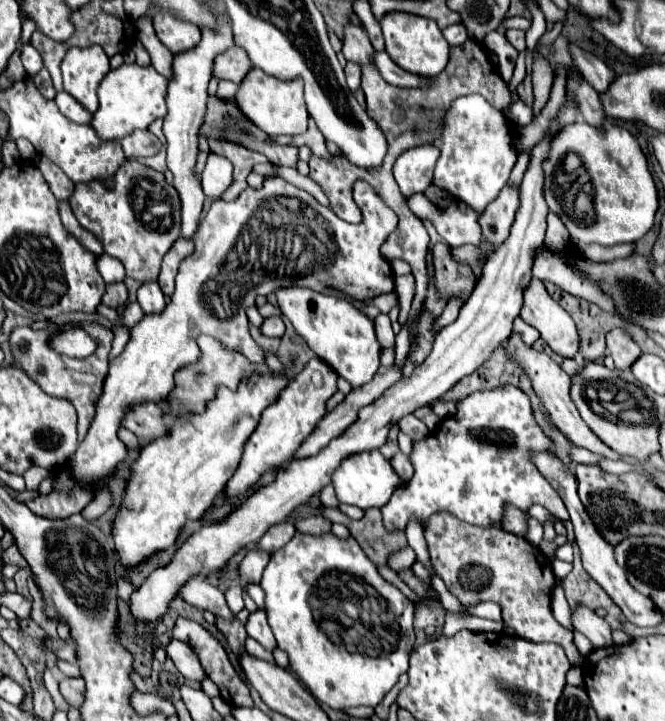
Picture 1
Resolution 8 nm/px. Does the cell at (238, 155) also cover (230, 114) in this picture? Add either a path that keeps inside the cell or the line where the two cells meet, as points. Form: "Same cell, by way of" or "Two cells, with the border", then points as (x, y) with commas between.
Two cells, with the border (209, 141), (217, 139), (240, 143), (250, 150), (264, 153), (266, 158), (269, 158), (269, 163)

